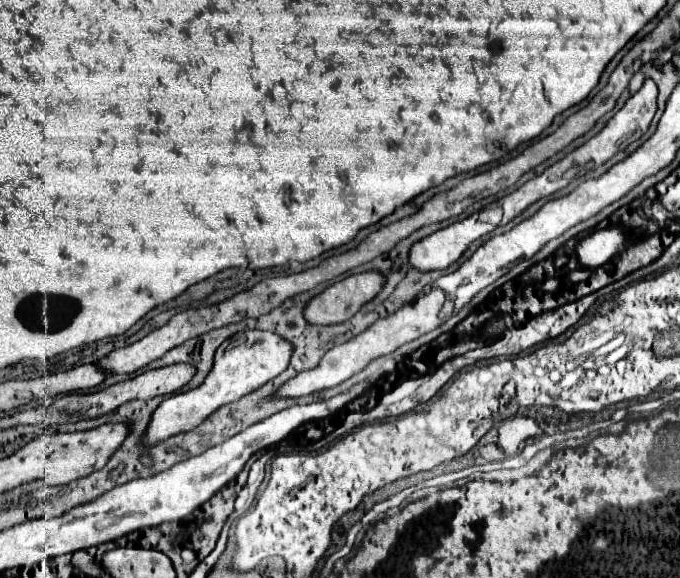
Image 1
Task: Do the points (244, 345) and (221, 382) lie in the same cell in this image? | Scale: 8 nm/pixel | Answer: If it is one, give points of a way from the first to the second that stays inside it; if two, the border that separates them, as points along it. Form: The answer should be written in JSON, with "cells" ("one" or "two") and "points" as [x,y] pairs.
{"cells":"one","points":[[241,368]]}

